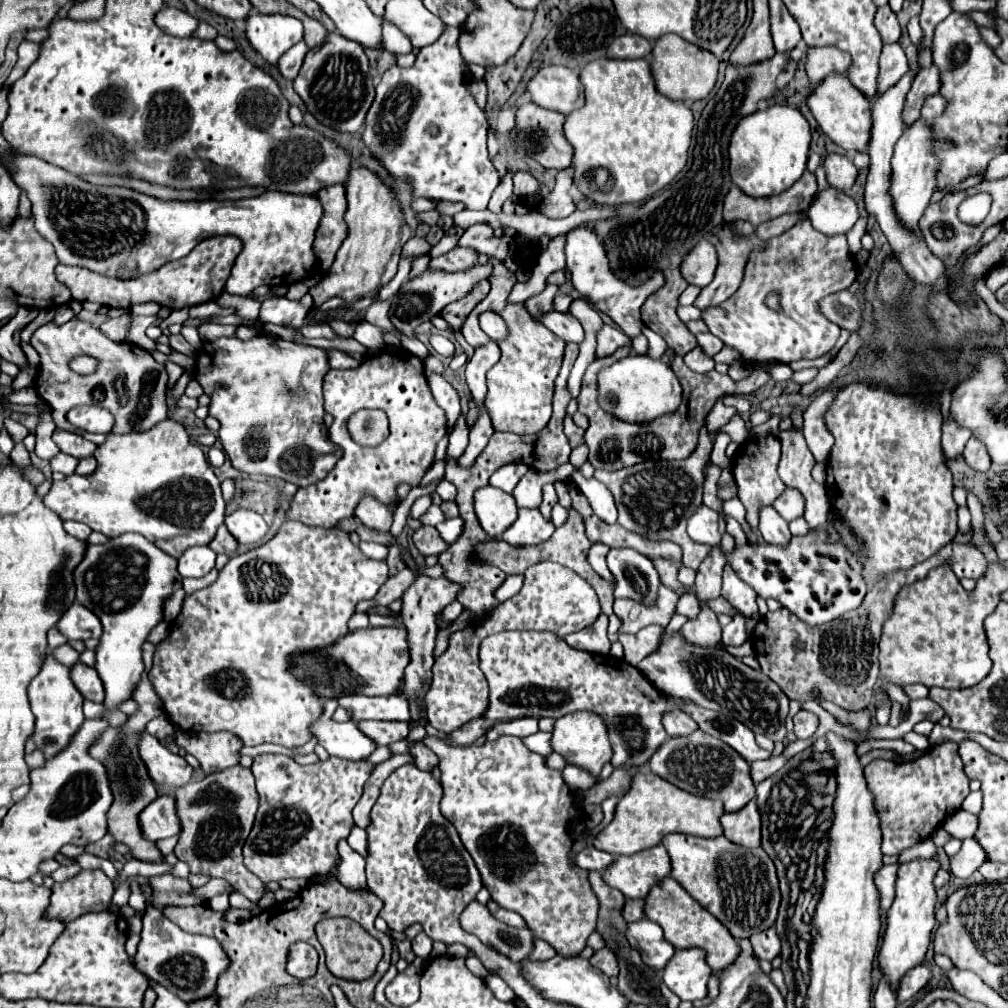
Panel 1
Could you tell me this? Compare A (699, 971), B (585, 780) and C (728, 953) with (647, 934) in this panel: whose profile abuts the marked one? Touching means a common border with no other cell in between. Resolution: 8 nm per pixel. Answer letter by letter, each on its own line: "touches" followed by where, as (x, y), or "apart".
A: touches (668, 960)
B: apart
C: touches (662, 932)

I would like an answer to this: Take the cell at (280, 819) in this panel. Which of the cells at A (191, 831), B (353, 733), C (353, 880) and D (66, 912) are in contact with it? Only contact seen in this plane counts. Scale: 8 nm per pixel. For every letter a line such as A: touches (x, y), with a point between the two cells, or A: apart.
A: touches (250, 831)
B: touches (346, 758)
C: touches (336, 846)
D: apart

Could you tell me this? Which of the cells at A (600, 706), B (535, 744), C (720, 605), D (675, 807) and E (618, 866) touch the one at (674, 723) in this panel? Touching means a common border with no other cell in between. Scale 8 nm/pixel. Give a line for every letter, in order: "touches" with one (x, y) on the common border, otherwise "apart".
A: touches (663, 717)
B: apart
C: apart
D: apart
E: apart

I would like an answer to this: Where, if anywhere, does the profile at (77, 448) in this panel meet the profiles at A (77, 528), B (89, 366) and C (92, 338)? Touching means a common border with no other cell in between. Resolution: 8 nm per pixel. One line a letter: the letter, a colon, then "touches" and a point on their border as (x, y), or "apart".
A: apart
B: apart
C: touches (64, 430)

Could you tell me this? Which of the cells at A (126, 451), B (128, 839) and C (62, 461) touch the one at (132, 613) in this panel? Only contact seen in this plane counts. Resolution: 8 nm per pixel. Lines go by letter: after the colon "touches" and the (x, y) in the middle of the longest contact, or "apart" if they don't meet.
A: touches (147, 540)
B: touches (143, 669)
C: apart

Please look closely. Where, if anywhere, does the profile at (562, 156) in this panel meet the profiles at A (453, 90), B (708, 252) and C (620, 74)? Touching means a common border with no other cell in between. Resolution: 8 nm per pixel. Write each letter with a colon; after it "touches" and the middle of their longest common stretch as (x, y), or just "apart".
A: apart
B: apart
C: touches (567, 141)

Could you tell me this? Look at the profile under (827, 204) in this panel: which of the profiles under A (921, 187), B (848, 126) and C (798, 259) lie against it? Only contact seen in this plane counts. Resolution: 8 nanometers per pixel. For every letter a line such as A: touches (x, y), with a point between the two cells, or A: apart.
A: apart
B: apart
C: touches (819, 230)

